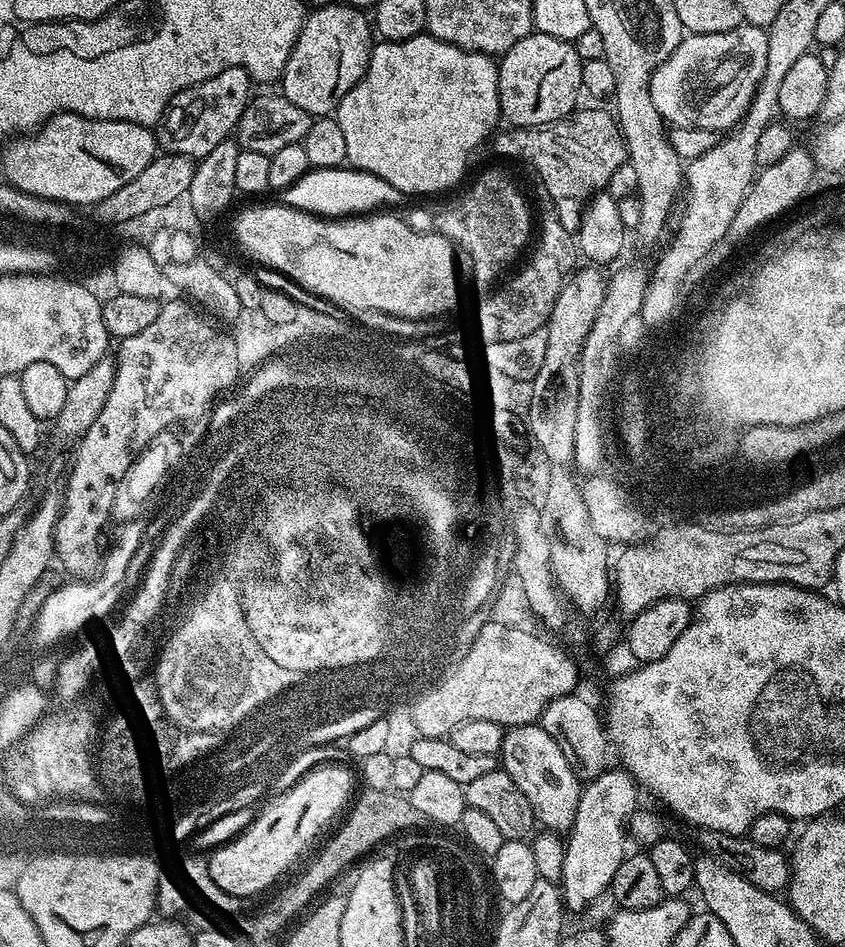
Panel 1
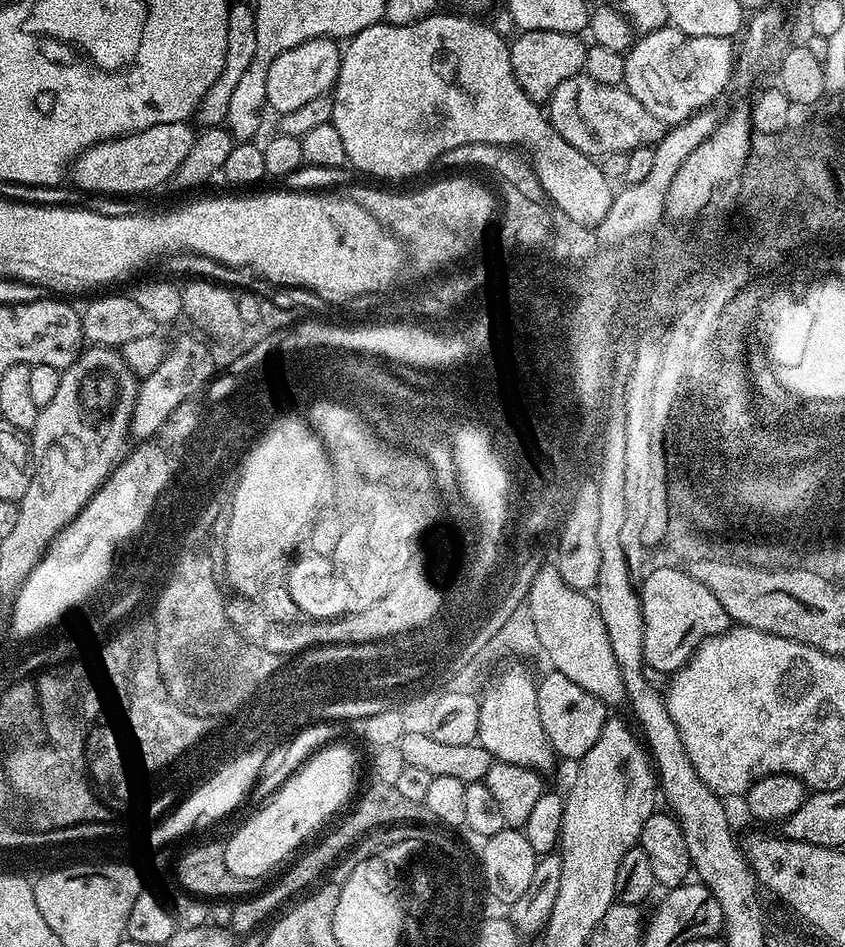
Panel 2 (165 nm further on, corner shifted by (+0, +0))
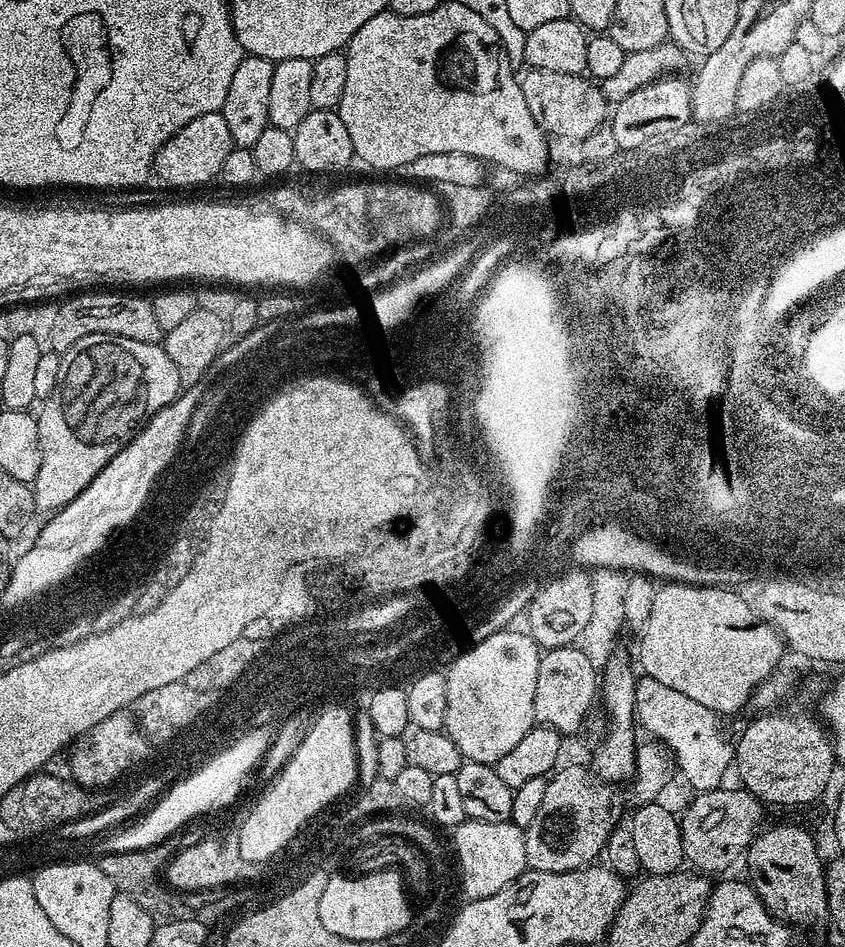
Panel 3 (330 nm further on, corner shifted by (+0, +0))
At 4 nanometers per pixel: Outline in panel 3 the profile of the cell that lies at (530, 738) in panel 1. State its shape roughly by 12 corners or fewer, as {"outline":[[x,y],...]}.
{"outline":[[477,639],[447,665],[444,726],[495,765],[536,724],[542,649]]}

